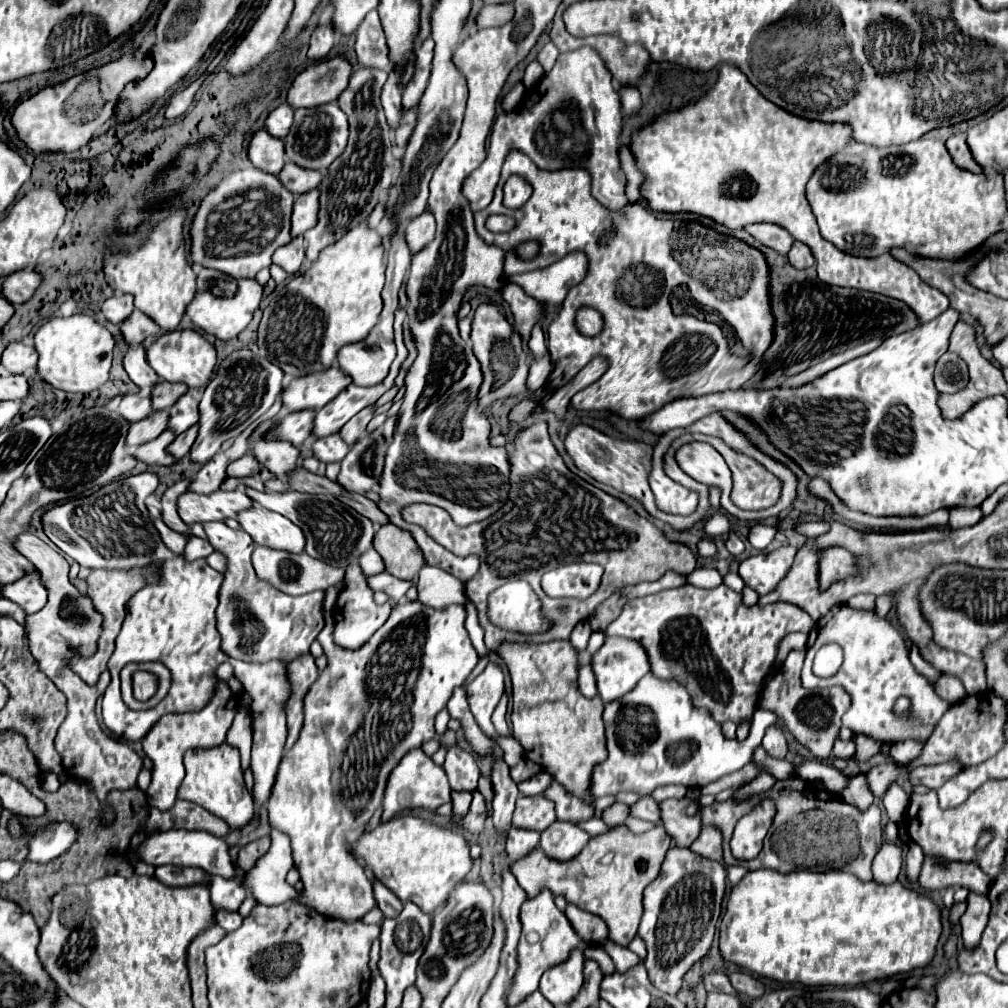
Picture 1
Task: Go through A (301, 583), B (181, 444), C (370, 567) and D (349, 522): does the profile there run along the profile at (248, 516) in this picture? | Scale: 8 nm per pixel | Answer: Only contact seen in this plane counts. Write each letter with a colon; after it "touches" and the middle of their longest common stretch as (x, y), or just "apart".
A: touches (279, 549)
B: apart
C: apart
D: touches (289, 520)

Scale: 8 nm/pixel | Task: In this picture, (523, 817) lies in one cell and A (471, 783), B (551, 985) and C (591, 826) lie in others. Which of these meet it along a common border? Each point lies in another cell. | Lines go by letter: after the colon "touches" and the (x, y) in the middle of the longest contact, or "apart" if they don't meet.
A: apart
B: apart
C: apart

